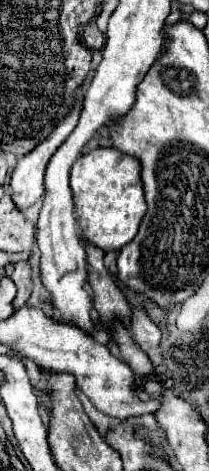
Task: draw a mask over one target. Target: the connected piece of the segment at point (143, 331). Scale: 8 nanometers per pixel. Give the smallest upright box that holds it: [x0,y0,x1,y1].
[130,310,162,366]

